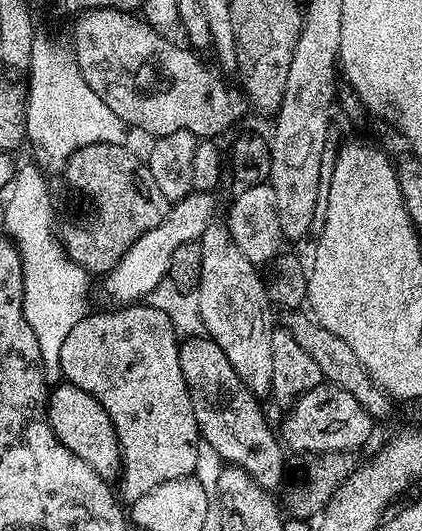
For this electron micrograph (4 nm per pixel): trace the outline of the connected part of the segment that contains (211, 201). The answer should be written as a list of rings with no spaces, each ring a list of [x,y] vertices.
[[[187,192],[183,199],[180,197],[172,205],[171,211],[167,213],[165,220],[161,220],[161,224],[157,224],[157,228],[149,228],[145,236],[141,236],[132,244],[129,252],[125,252],[123,259],[105,278],[107,290],[116,298],[116,303],[135,304],[150,296],[153,288],[157,288],[157,284],[167,277],[169,259],[173,257],[173,251],[181,248],[181,244],[198,242],[208,223],[213,220],[216,215],[215,197],[214,193]]]

